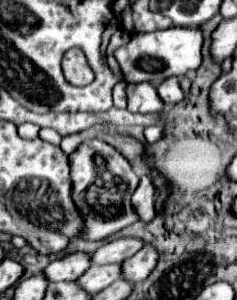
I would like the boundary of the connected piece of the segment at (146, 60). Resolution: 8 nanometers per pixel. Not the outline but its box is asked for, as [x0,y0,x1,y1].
[115,27,203,83]

